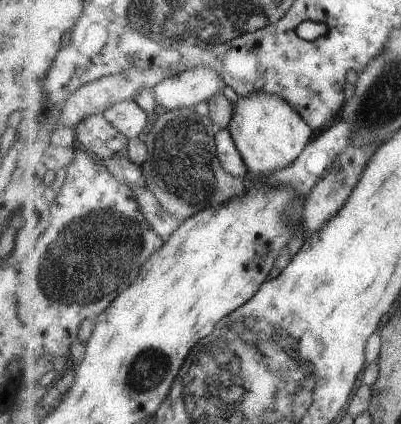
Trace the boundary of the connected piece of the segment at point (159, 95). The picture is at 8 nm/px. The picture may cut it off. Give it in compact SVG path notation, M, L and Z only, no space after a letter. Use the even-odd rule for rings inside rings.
M193 67L175 73L153 88L156 104L167 110L194 107L207 102L227 85L225 79L209 67Z

